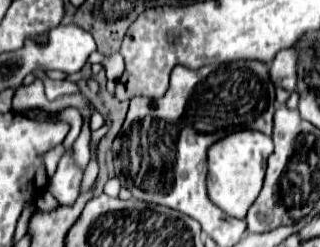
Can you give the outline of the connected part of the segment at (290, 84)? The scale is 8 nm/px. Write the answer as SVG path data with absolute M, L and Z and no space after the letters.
M295 48L281 50L275 60L269 64L269 78L275 86L281 86L285 90L295 90L297 84L297 52Z

